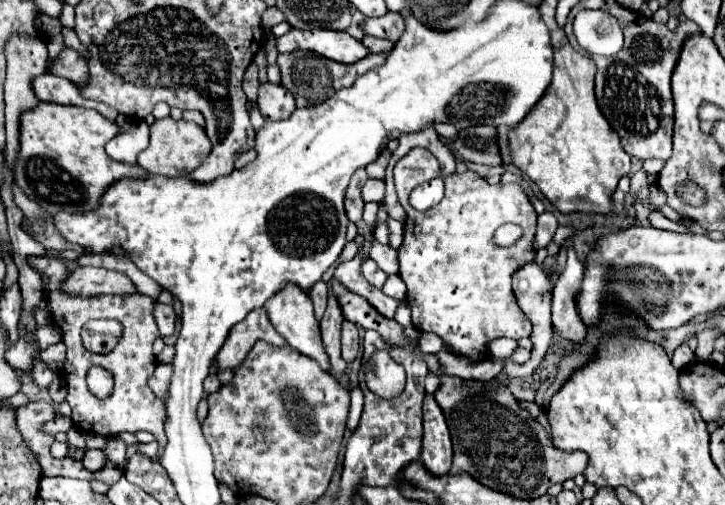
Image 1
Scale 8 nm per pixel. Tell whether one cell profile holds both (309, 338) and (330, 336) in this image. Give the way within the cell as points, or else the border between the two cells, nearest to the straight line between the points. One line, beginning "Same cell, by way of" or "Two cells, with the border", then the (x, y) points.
Two cells, with the border (320, 321), (321, 340), (323, 341), (323, 346), (329, 359), (329, 371)

